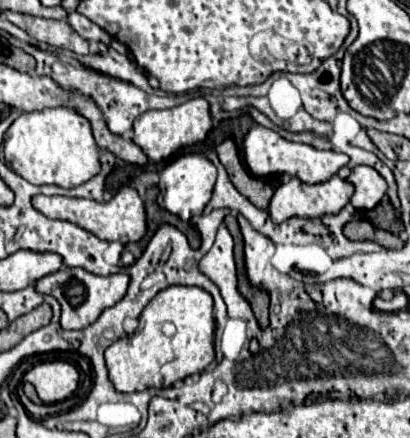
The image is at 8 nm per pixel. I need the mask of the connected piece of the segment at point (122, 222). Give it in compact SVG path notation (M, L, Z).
M129 184L123 186L109 202L97 202L97 200L89 200L89 198L43 196L43 194L33 196L31 202L33 202L33 208L43 212L45 216L59 218L59 220L69 220L69 222L93 232L95 236L101 236L101 240L109 240L109 242L121 242L121 244L137 242L137 240L141 240L141 236L147 230L143 200L137 194L137 190Z

